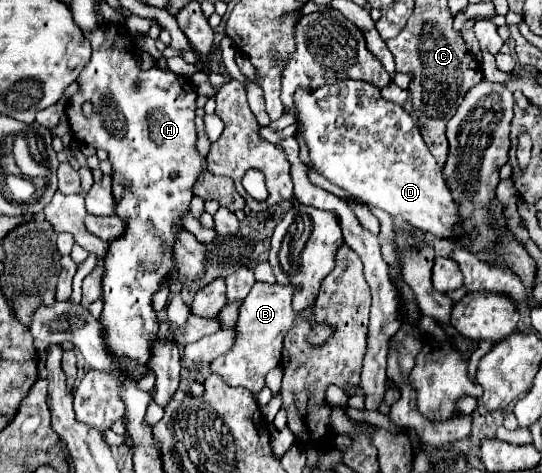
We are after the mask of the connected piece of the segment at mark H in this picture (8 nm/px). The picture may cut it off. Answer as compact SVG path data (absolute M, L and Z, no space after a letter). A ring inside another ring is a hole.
M101 24L95 28L97 32L91 32L91 30L83 30L83 36L91 42L91 60L89 64L81 70L81 74L77 76L77 84L79 84L79 90L71 96L69 100L69 106L67 106L67 118L69 118L69 126L71 126L71 132L73 138L81 144L89 144L89 146L95 146L95 148L103 148L107 150L109 154L109 162L113 166L113 196L117 200L117 206L115 206L115 214L125 222L125 230L119 238L115 238L113 242L109 242L109 248L107 248L107 254L103 258L103 268L105 268L105 274L103 274L103 292L101 292L101 300L103 300L103 312L99 316L99 322L103 326L103 342L105 346L109 348L109 354L115 354L117 362L121 360L133 360L135 364L141 364L141 366L147 366L147 360L151 356L151 344L157 336L157 314L153 310L153 294L159 292L163 286L165 286L165 278L171 278L175 272L177 272L177 266L173 266L173 234L177 234L177 230L183 230L183 216L189 212L189 204L191 204L191 198L193 198L193 186L197 182L197 178L205 172L203 166L205 166L205 160L201 158L201 154L197 152L195 144L197 144L197 128L195 128L195 110L197 110L197 92L195 92L195 86L191 84L191 78L189 76L177 76L173 72L165 72L165 70L159 70L159 68L149 68L149 70L141 70L137 66L137 60L135 60L135 48L131 44L131 36L129 34L121 34L121 32L101 32L101 30L119 30L119 26L115 24ZM133 82L141 82L141 86L135 90L133 88ZM85 102L91 102L93 104L93 114L91 116L83 115L83 104ZM171 174L177 174L175 180L171 180Z

